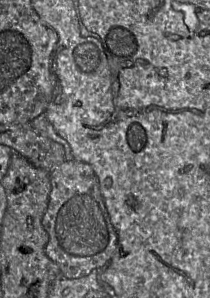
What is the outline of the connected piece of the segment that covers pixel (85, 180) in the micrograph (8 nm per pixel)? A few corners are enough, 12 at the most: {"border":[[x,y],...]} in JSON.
{"border":[[52,169],[46,255],[68,279],[117,248],[94,169]]}

